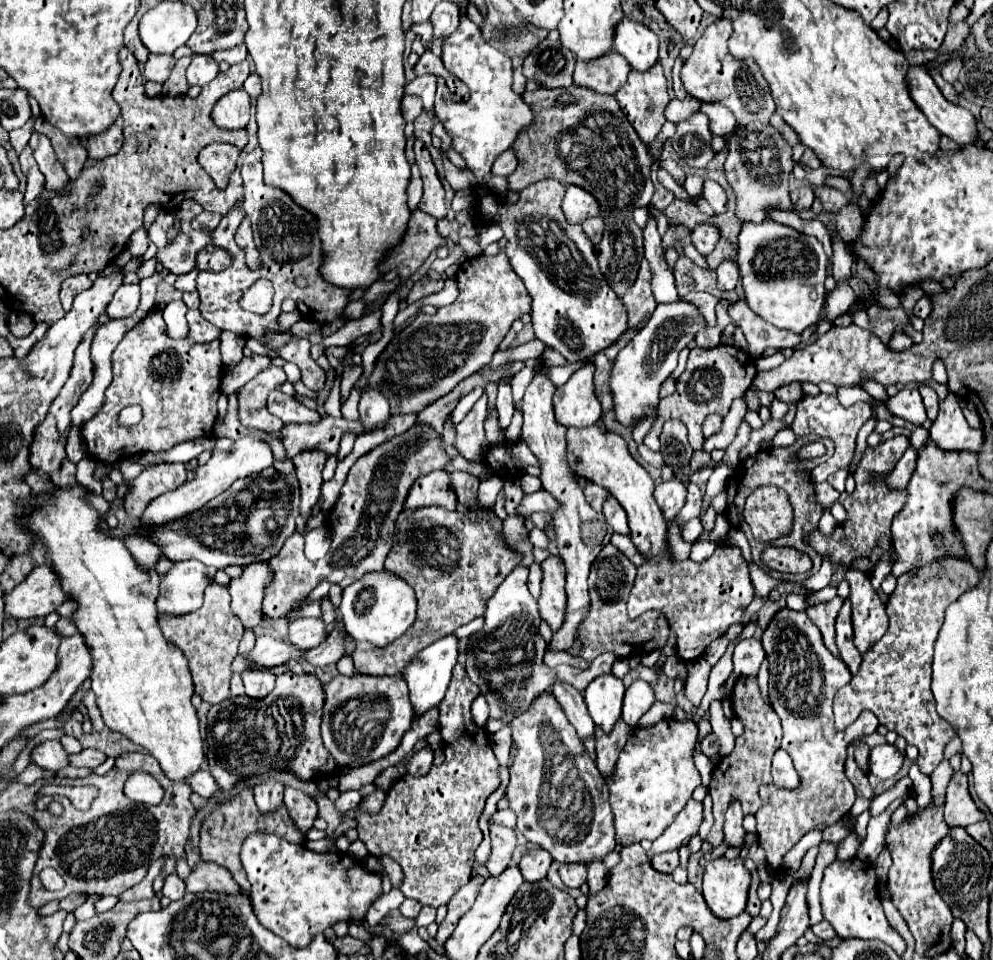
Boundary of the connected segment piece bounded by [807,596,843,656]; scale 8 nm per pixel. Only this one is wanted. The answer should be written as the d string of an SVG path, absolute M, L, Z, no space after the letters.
M835 596L829 602L821 602L821 604L815 604L815 606L807 608L807 614L809 614L811 622L815 626L821 626L823 642L835 656L839 656L839 654L837 654L837 648L835 648L835 626L833 624L835 624L835 616L837 616L841 604L843 604L843 598Z

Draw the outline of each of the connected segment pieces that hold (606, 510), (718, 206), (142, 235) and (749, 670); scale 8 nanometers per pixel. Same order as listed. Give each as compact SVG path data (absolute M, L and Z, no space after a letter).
M615 498L607 500L607 504L603 506L603 516L605 516L607 524L609 524L615 532L619 532L619 534L629 534L627 514L623 512L623 506L621 506Z
M707 180L705 186L703 186L703 198L711 204L711 208L721 214L727 210L727 196L725 196L725 190L713 182L713 180Z
M140 228L131 235L127 248L129 248L129 252L135 258L139 258L139 256L145 254L145 250L147 250L147 235L143 228Z
M751 638L751 640L737 642L737 646L733 650L733 666L735 666L737 676L755 678L763 660L765 660L765 652L763 652L763 646L759 640Z

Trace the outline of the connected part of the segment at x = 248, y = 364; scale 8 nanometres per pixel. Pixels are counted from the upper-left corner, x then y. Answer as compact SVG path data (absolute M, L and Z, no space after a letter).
M253 354L253 356L249 356L249 358L243 358L231 372L229 372L229 376L225 376L223 378L223 388L221 388L221 392L225 394L225 396L229 396L229 394L233 394L235 390L239 390L243 384L247 384L253 376L257 376L259 372L263 372L265 368L269 368L271 366L271 358L269 356L257 356L257 354Z

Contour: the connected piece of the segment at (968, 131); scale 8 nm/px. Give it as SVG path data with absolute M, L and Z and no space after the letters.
M909 66L905 74L913 102L923 110L927 120L945 136L953 138L959 146L975 144L977 126L969 110L951 104L943 98L941 90L933 84L931 74L923 66Z

